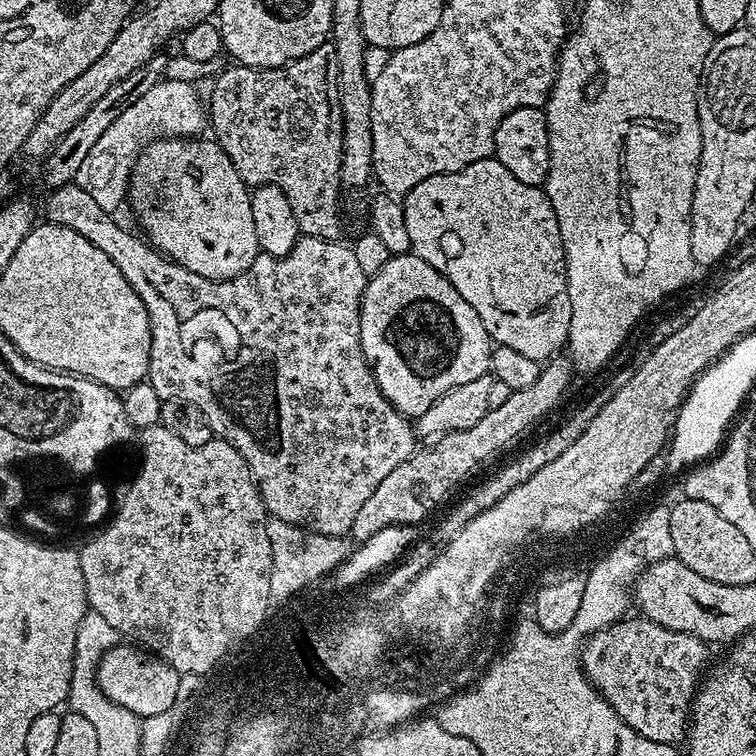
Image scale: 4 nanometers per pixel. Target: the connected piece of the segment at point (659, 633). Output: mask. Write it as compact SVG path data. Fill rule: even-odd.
M643 615L634 616L587 636L580 645L580 668L585 678L596 687L596 693L611 706L618 718L622 718L622 722L626 722L626 726L642 734L642 738L650 738L650 742L679 745L679 740L681 743L688 731L696 689L710 664L709 645L694 634L666 630L666 626L658 626L658 622L646 620Z

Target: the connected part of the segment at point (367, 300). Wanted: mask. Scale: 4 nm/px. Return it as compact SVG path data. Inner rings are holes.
M415 254L392 256L382 266L382 270L378 270L378 274L368 277L368 284L364 287L364 297L360 303L360 341L366 362L371 366L382 394L399 412L409 418L418 418L422 414L426 414L426 410L430 410L430 406L434 406L434 402L438 402L438 398L442 398L442 394L446 394L446 390L454 390L454 386L463 386L466 382L474 382L474 378L489 375L492 367L494 342L489 338L486 326L482 326L482 318L478 318L478 314L474 314L474 306L470 306L470 302L466 302L466 298L462 298L462 294L458 294L458 290L454 290L454 286L450 286L447 278L438 274L438 270L434 270L434 266L430 266L430 262L418 258Z

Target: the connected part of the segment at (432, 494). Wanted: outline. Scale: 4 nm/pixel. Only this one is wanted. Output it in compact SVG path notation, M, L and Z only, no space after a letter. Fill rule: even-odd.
M564 354L553 356L551 360L541 367L538 382L533 382L531 386L526 386L526 390L512 391L510 398L502 406L489 408L482 418L482 422L477 422L475 426L470 426L470 430L446 433L445 436L439 437L435 442L429 443L432 444L429 448L421 447L413 452L410 458L406 458L406 462L402 462L402 466L394 466L394 470L390 470L390 475L379 484L378 490L374 490L374 494L370 494L370 499L362 505L362 510L358 510L358 515L354 518L354 526L350 533L351 539L361 542L370 538L376 531L383 530L388 526L394 526L395 524L419 525L483 460L488 460L491 456L498 455L503 448L510 447L527 428L534 427L563 398L564 391L567 390L572 376L574 377L574 369L571 359Z

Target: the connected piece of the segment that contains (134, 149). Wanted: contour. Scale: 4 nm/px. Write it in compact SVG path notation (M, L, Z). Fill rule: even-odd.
M167 78L146 90L146 94L142 94L134 106L126 106L120 117L102 133L102 138L98 138L78 169L75 184L86 190L102 210L119 213L120 203L123 205L128 195L128 181L136 157L145 144L157 138L196 138L203 133L200 132L203 128L205 131L206 104L196 90L191 84Z

